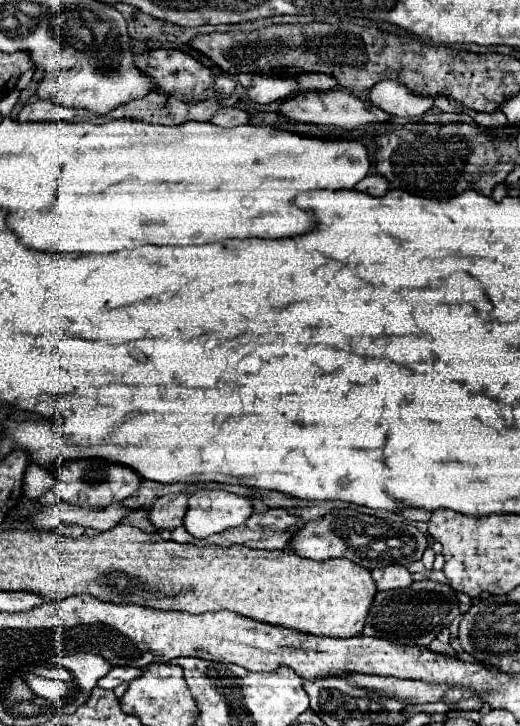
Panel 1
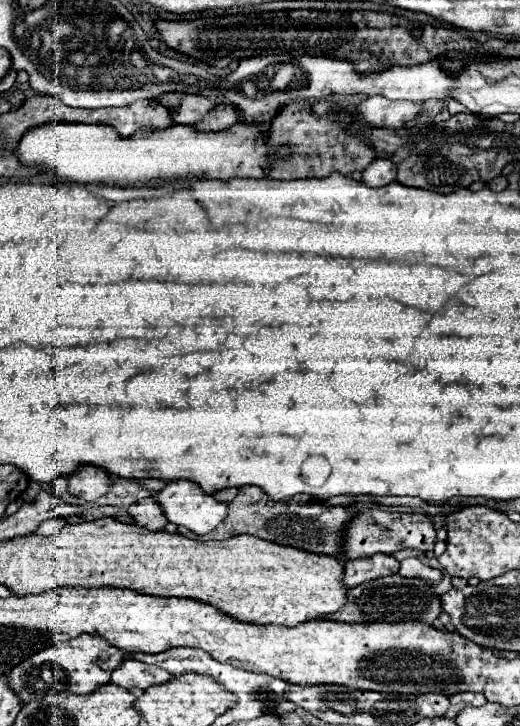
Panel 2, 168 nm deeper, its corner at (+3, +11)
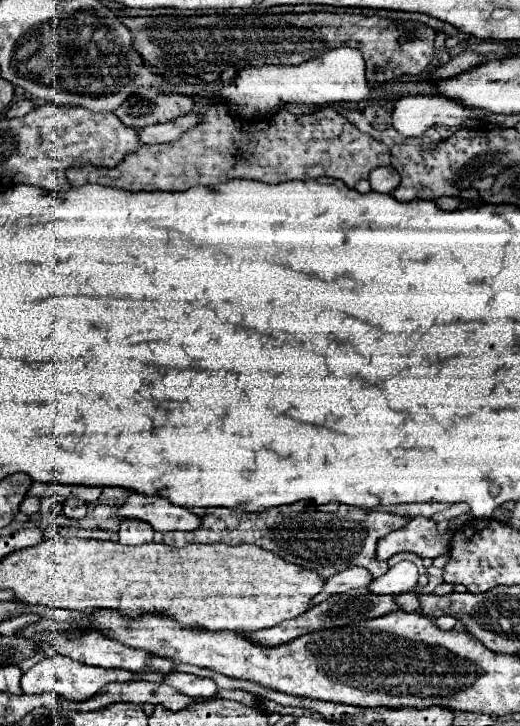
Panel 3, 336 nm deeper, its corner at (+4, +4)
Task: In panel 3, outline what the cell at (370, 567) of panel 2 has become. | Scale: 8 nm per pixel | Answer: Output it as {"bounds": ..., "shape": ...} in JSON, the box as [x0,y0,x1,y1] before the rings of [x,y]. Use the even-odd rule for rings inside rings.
{"bounds":[311,567,373,605],"shape":[[[347,567],[343,571],[339,571],[339,575],[333,575],[331,579],[327,579],[323,591],[311,601],[313,605],[325,601],[331,595],[339,595],[339,593],[347,593],[351,589],[359,589],[359,587],[369,587],[369,583],[373,581],[371,573],[363,567]]]}

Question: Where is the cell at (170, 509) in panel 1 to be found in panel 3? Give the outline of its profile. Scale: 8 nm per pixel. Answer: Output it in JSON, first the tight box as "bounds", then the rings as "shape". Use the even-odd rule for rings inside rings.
{"bounds":[119,519,155,545],"shape":[[[125,519],[119,529],[119,541],[125,545],[143,545],[151,543],[155,529],[149,523],[141,523],[141,519]]]}

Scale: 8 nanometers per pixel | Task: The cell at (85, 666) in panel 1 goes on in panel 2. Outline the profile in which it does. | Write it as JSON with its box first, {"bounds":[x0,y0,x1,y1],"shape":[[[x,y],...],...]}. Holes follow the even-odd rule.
{"bounds":[10,636,124,704],"shape":[[[80,636],[80,638],[74,638],[74,640],[68,640],[64,644],[54,644],[46,650],[42,650],[34,654],[30,659],[24,661],[14,667],[14,670],[10,672],[10,684],[14,688],[14,692],[20,696],[22,704],[34,700],[36,696],[40,696],[40,692],[34,692],[26,682],[26,678],[29,670],[34,666],[42,666],[42,664],[51,663],[52,665],[60,666],[64,672],[66,672],[66,688],[54,688],[54,690],[48,690],[48,692],[68,692],[68,694],[94,694],[98,690],[98,686],[102,684],[108,684],[110,682],[110,676],[112,672],[124,662],[124,652],[120,652],[118,648],[112,648],[108,642],[104,640],[96,640],[94,636]]]}

